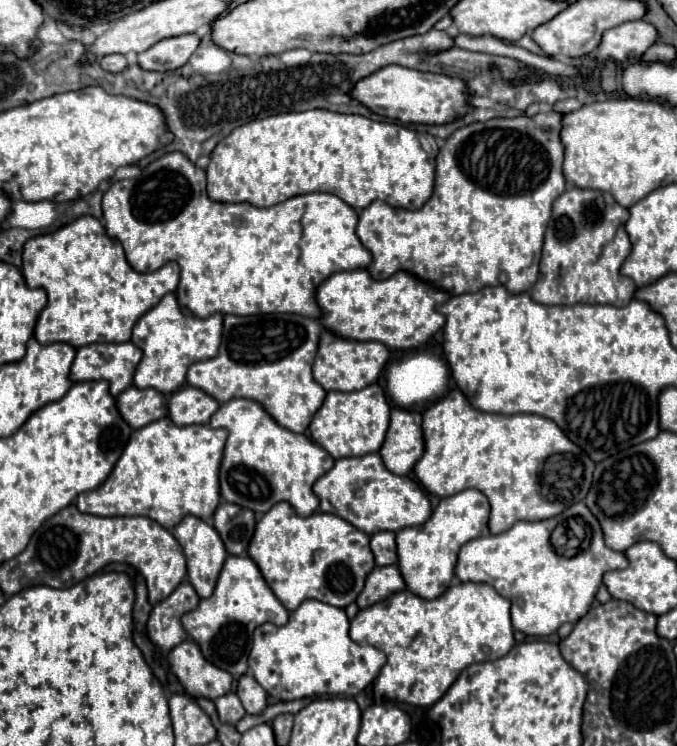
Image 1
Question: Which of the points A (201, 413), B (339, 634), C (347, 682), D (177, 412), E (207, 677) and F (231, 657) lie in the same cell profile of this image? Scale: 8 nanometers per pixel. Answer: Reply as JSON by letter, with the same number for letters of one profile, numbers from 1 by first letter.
{"A":1,"B":2,"C":2,"D":1,"E":3,"F":4}

